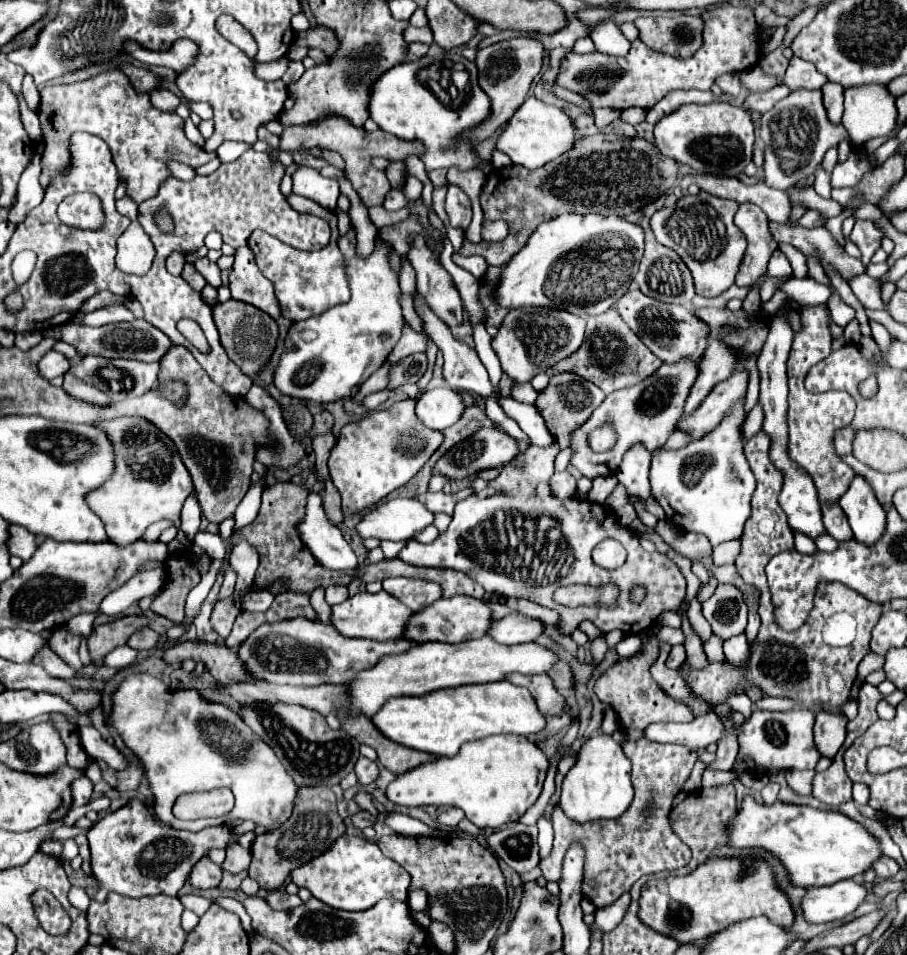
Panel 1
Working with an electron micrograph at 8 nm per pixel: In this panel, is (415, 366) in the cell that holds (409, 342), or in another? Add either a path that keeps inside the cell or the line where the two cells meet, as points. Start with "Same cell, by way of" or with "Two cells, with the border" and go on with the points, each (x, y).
Two cells, with the border (394, 365), (396, 363), (399, 363), (403, 358), (410, 356), (411, 354), (421, 352), (425, 353)

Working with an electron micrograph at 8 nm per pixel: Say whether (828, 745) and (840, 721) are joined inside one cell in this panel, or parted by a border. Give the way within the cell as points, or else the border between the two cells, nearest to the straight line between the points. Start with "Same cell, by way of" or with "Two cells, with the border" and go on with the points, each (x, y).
Same cell, by way of (834, 733)

